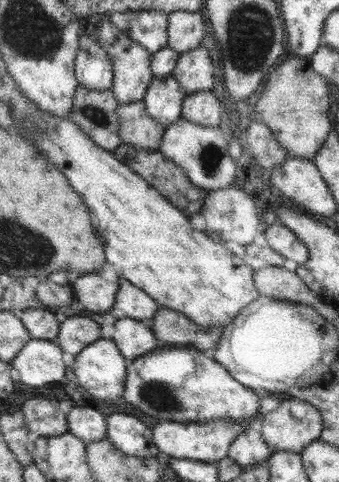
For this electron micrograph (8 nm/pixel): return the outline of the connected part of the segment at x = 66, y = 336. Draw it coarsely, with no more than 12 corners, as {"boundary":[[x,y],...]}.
{"boundary":[[72,316],[60,324],[55,344],[74,357],[98,340],[100,325]]}

